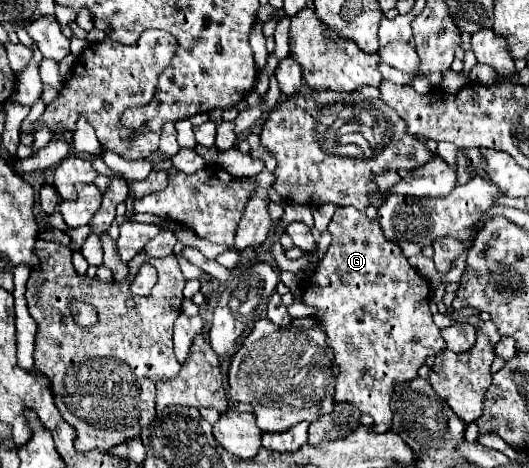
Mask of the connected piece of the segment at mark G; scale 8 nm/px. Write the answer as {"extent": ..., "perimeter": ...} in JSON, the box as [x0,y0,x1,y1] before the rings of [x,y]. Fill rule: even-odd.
{"extent":[302,207,446,433],"perimeter":[[[338,207],[328,225],[328,231],[332,235],[332,245],[316,263],[314,273],[308,277],[302,303],[318,309],[314,319],[318,321],[318,327],[326,331],[326,343],[334,349],[334,357],[340,367],[334,401],[354,403],[354,407],[374,419],[374,431],[386,433],[392,423],[390,397],[394,385],[398,381],[414,379],[426,357],[438,355],[438,351],[446,349],[440,329],[432,321],[432,313],[426,303],[430,285],[408,263],[402,251],[382,235],[378,221],[370,221],[356,207]]]}

